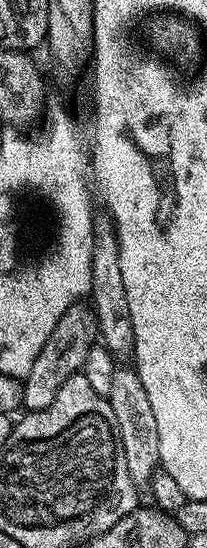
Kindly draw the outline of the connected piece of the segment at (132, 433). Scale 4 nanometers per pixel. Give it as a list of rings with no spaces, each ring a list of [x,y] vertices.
[[[117,367],[114,374],[114,387],[108,395],[110,406],[114,410],[116,433],[122,442],[122,454],[126,454],[126,470],[130,470],[130,478],[137,490],[144,490],[151,485],[152,475],[160,468],[160,451],[158,450],[158,422],[154,418],[154,410],[150,406],[150,397],[146,395],[146,386],[142,386],[142,378],[135,367]]]

